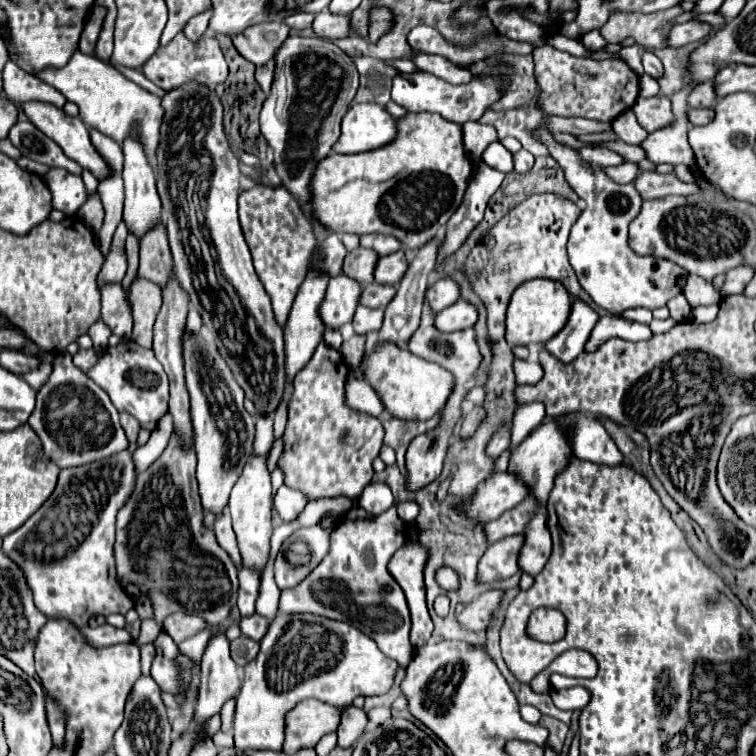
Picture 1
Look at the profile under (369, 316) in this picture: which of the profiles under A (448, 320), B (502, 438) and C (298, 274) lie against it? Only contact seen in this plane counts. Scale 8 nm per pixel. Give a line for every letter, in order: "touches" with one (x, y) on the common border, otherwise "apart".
A: apart
B: apart
C: apart

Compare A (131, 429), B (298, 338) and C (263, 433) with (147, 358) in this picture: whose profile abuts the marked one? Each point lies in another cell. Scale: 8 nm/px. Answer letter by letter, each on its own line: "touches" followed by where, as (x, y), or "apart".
A: touches (131, 417)
B: apart
C: apart

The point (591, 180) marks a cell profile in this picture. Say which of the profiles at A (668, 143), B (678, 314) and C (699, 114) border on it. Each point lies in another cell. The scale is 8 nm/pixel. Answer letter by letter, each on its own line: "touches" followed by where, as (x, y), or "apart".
A: apart
B: touches (672, 297)
C: apart

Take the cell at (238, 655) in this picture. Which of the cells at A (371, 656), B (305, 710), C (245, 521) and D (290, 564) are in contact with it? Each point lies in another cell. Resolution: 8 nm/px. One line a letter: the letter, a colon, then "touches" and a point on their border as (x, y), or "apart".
A: touches (254, 656)
B: apart
C: apart
D: apart

